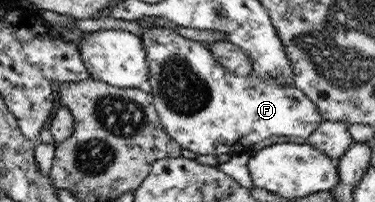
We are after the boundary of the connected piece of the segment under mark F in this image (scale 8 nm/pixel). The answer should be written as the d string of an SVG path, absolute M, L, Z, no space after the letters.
M148 25L143 28L141 32L141 40L143 41L146 51L148 51L148 59L150 64L150 88L153 93L153 103L158 113L162 128L183 148L199 154L244 154L249 152L250 149L258 142L270 138L270 136L298 136L298 138L308 138L323 121L322 115L317 109L317 106L308 98L299 88L295 85L283 85L276 79L256 79L256 78L245 78L237 77L232 71L224 68L218 61L217 58L210 52L209 46L203 41L193 41L185 36L182 36L178 31L174 29L158 26Z

